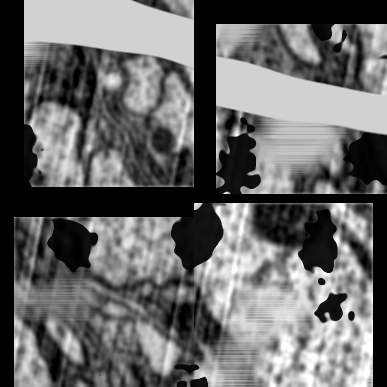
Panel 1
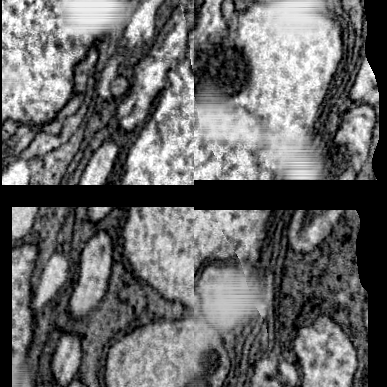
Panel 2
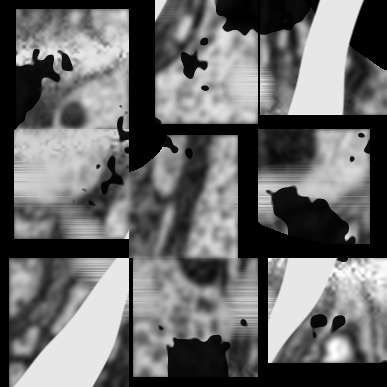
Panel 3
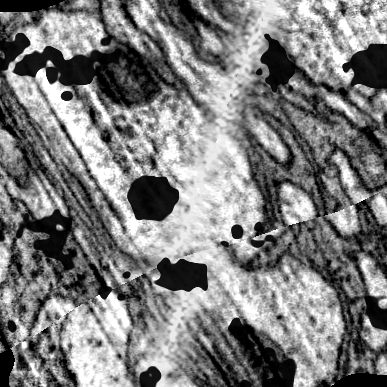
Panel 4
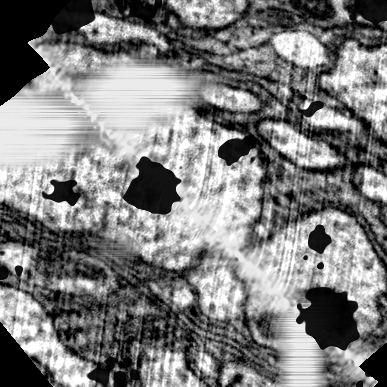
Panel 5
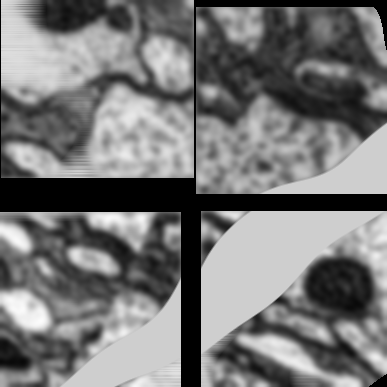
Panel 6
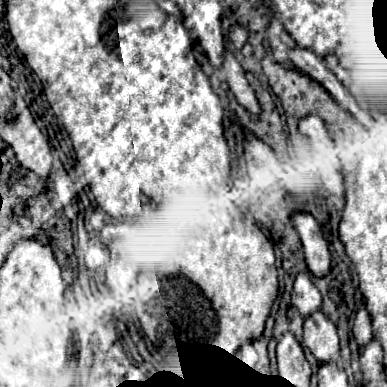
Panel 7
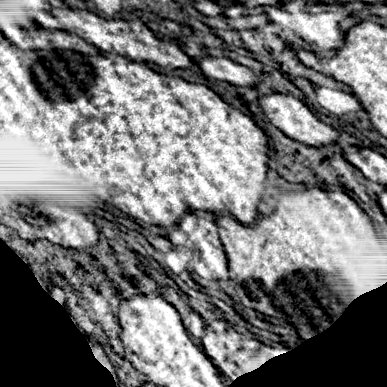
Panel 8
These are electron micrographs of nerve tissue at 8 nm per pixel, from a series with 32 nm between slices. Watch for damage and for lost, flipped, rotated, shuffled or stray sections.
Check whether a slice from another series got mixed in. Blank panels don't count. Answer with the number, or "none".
none

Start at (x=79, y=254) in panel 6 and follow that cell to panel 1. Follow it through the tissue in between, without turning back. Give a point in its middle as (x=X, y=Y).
(x=69, y=344)

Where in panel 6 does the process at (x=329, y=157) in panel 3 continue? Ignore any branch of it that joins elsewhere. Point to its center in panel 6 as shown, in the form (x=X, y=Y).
(x=50, y=34)

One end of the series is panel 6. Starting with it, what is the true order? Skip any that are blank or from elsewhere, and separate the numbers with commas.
6, 5, 2, 1, 8, 4, 7, 3

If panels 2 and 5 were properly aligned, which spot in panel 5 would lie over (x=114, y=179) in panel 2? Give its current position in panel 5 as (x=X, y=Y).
(x=218, y=114)

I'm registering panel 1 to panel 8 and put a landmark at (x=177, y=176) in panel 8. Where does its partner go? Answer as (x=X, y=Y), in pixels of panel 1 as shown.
(x=319, y=380)

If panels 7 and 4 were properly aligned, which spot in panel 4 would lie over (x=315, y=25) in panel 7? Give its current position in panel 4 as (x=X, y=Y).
(x=328, y=59)

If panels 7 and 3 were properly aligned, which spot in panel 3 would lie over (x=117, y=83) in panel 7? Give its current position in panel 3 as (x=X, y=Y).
(x=167, y=289)

